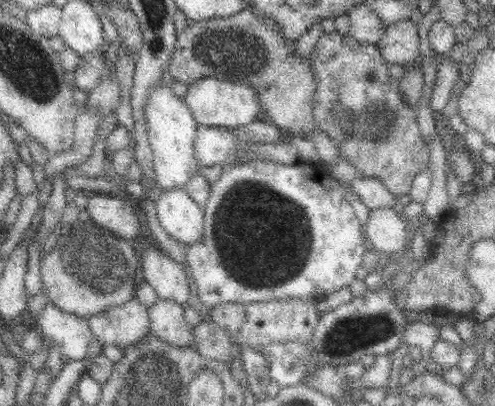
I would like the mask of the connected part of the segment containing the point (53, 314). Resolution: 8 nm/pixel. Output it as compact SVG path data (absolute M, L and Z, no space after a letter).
M46 305L37 327L44 340L52 340L60 349L65 362L82 361L87 355L93 338L88 319Z

